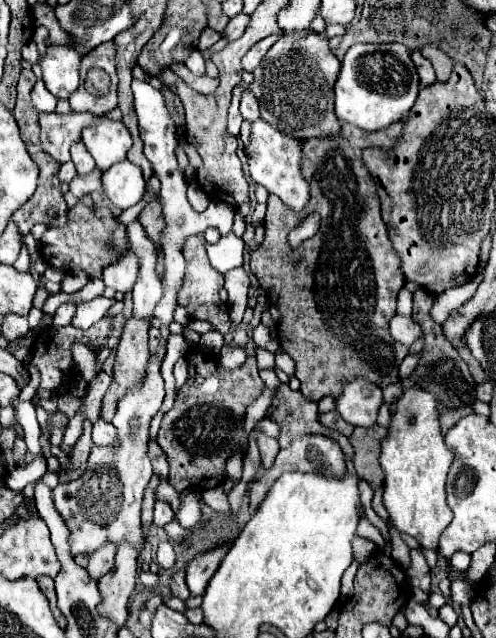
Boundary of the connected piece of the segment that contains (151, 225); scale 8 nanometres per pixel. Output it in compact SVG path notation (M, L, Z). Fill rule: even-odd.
M157 194L149 202L149 206L141 212L139 220L141 220L145 232L149 234L149 238L159 244L159 236L161 236L161 230L163 230L163 220L161 220L161 204L159 204L159 196Z

